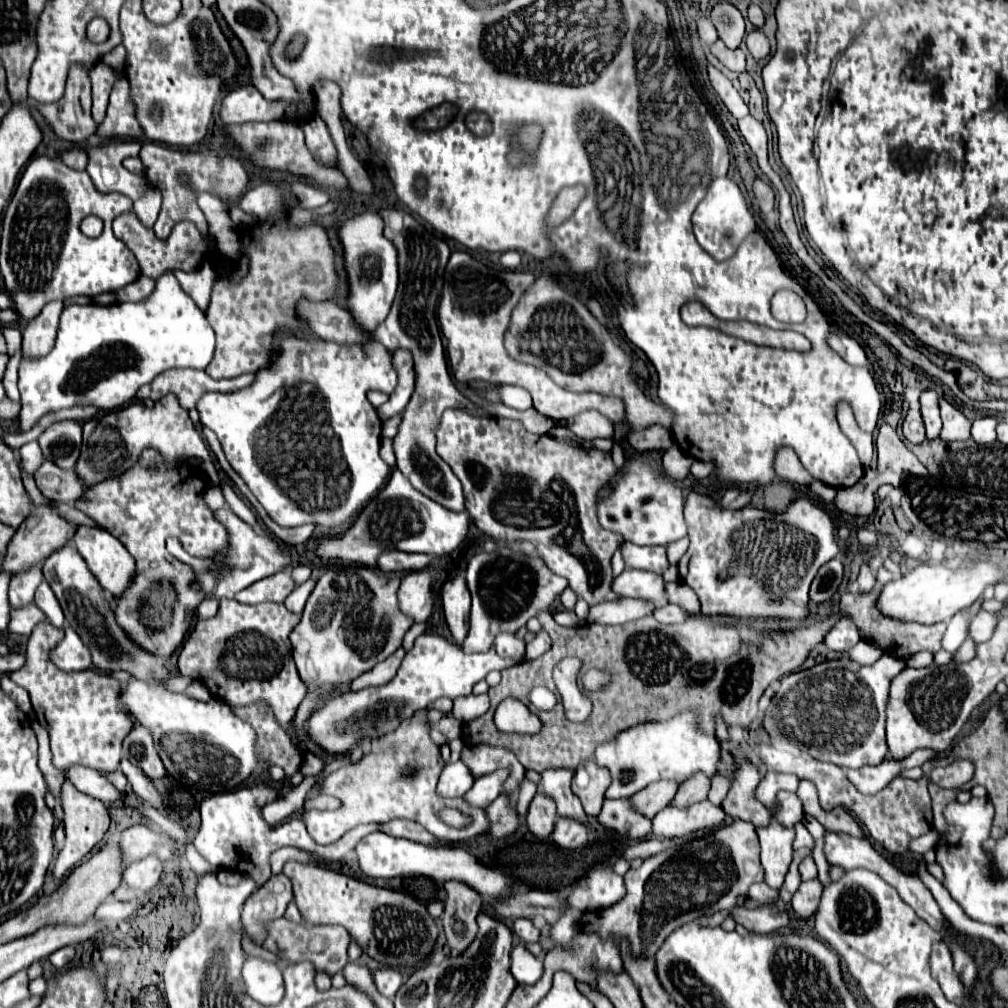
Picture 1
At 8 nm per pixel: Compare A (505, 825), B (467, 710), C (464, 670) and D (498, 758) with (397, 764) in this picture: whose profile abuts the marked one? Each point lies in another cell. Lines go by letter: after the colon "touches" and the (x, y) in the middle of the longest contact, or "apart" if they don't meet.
A: touches (488, 821)
B: apart
C: touches (398, 725)
D: apart

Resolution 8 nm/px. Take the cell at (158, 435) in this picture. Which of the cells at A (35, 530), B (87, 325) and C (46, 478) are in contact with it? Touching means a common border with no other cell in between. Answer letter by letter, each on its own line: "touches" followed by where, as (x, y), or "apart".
A: apart
B: touches (122, 406)
C: touches (79, 478)

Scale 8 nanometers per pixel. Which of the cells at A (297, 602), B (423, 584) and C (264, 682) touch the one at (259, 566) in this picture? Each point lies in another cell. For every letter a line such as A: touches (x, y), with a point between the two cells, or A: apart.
A: apart
B: apart
C: touches (227, 598)

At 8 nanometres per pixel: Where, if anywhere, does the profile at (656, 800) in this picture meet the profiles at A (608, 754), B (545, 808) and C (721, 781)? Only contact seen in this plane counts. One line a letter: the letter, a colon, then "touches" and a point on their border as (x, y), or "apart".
A: touches (654, 782)
B: apart
C: apart

